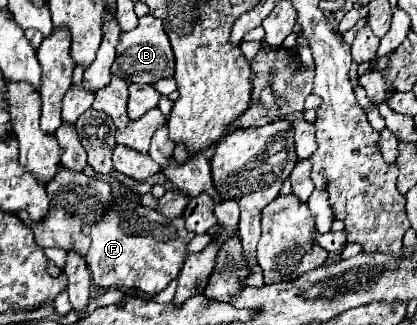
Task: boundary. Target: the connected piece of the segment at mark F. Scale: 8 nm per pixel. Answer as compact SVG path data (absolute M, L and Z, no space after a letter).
M105 177L113 191L113 205L105 211L103 219L89 227L91 247L87 251L87 265L93 283L99 287L135 289L143 293L161 293L181 271L187 243L195 233L185 229L181 217L167 219L161 213L143 207L139 197L123 187L115 177Z

